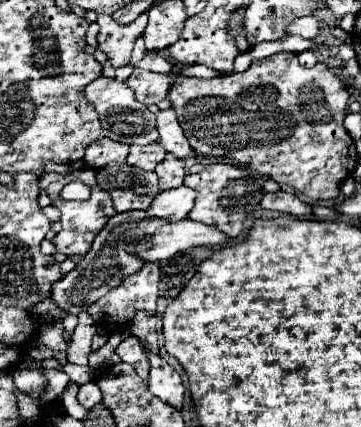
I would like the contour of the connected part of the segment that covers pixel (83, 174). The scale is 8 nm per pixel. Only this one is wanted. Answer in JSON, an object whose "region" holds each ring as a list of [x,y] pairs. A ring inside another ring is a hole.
{"region":[[[80,168],[80,170],[74,170],[74,172],[70,172],[68,176],[64,176],[62,180],[52,182],[52,184],[48,186],[48,194],[50,194],[54,206],[62,212],[62,220],[60,220],[62,230],[60,230],[60,232],[54,236],[54,240],[52,240],[54,246],[56,246],[56,250],[58,250],[60,254],[66,254],[66,256],[74,256],[74,254],[84,256],[84,254],[90,250],[90,246],[92,246],[96,234],[98,234],[98,232],[108,224],[108,220],[116,214],[116,210],[114,210],[114,206],[112,206],[112,198],[110,198],[110,194],[104,192],[104,190],[96,184],[94,170],[92,170],[92,168]],[[74,180],[80,180],[80,182],[84,182],[84,184],[88,184],[88,186],[92,188],[92,196],[90,196],[90,200],[86,200],[86,202],[66,202],[66,200],[60,198],[58,190],[62,190],[66,184],[70,184],[70,182],[74,182]]]}

